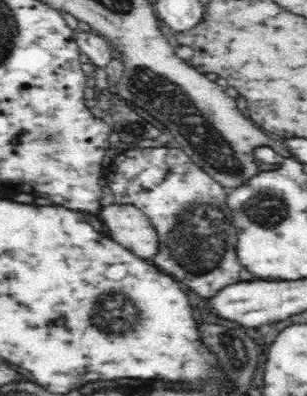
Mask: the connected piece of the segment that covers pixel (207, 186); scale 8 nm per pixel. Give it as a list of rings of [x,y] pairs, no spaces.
[[[137,148],[137,150],[123,152],[105,170],[105,178],[115,194],[115,204],[141,208],[149,218],[149,222],[159,232],[161,246],[153,262],[165,274],[177,278],[179,282],[183,282],[183,286],[187,284],[207,300],[223,286],[239,282],[237,272],[241,272],[241,268],[235,258],[237,236],[235,236],[235,228],[231,226],[231,212],[225,202],[229,190],[225,190],[225,186],[213,180],[211,174],[205,172],[197,162],[193,162],[181,148]]]

